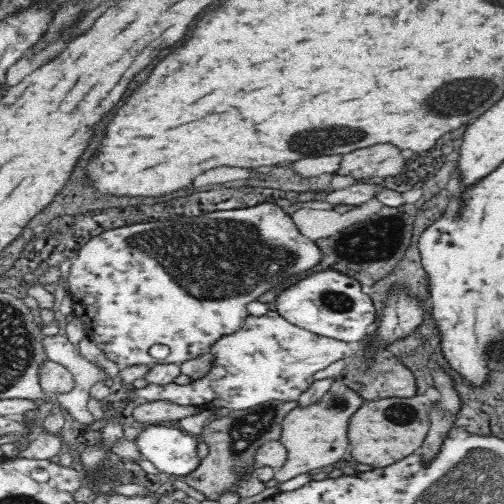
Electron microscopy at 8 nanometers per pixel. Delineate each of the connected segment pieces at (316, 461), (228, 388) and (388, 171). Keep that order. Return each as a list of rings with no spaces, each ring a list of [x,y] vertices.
[[[346,383],[330,388],[320,400],[289,410],[283,418],[279,441],[287,448],[287,459],[282,468],[275,469],[275,476],[283,483],[298,474],[306,474],[314,468],[337,464],[348,448],[347,432],[350,417],[362,407],[365,400]]]
[[[268,311],[260,317],[249,314],[236,332],[223,336],[212,346],[210,353],[212,353],[214,359],[213,368],[207,376],[192,381],[186,386],[174,382],[168,384],[153,384],[150,382],[144,388],[133,387],[129,391],[134,398],[146,400],[146,403],[170,400],[181,406],[204,407],[208,410],[221,407],[242,410],[248,407],[260,406],[260,404],[270,401],[292,402],[292,400],[299,400],[300,394],[314,382],[312,376],[315,372],[328,368],[330,364],[340,359],[350,357],[354,353],[354,349],[355,345],[349,342],[320,336],[299,326],[294,326],[284,320],[277,311]]]
[[[391,144],[360,148],[356,152],[342,156],[340,166],[334,173],[354,179],[396,176],[405,166],[405,160],[400,151]]]

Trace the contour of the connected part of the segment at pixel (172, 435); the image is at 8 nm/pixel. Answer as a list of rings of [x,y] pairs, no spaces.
[[[170,423],[145,426],[134,442],[142,458],[150,460],[159,472],[187,475],[200,464],[194,438]]]

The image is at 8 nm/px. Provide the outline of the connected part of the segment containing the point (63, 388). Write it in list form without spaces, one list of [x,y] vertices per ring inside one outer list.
[[[44,360],[40,364],[40,387],[45,394],[60,395],[75,388],[74,372],[54,360]]]

